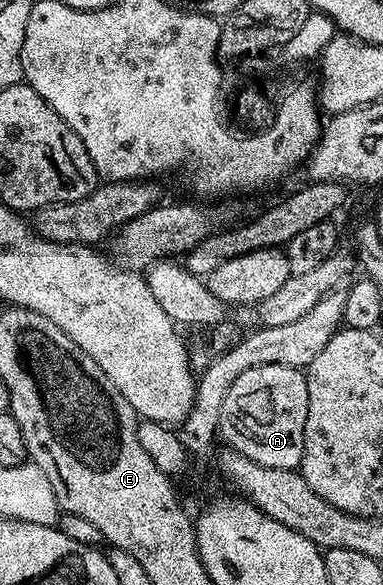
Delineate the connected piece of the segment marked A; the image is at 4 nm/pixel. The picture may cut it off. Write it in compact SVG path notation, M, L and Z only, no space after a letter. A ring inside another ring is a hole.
M271 364L254 366L238 378L234 386L226 390L226 398L220 407L222 440L233 452L246 454L263 468L299 469L304 449L304 427L308 409L308 378L301 369Z

